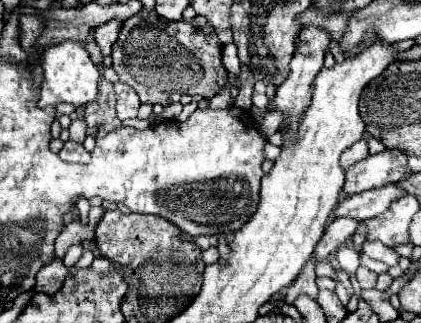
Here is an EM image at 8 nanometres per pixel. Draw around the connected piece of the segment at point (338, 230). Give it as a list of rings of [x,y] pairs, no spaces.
[[[335,218],[327,228],[325,228],[325,234],[323,238],[319,240],[317,248],[315,248],[315,256],[319,260],[335,254],[339,250],[341,244],[345,244],[359,228],[359,220],[353,220],[353,218]]]

